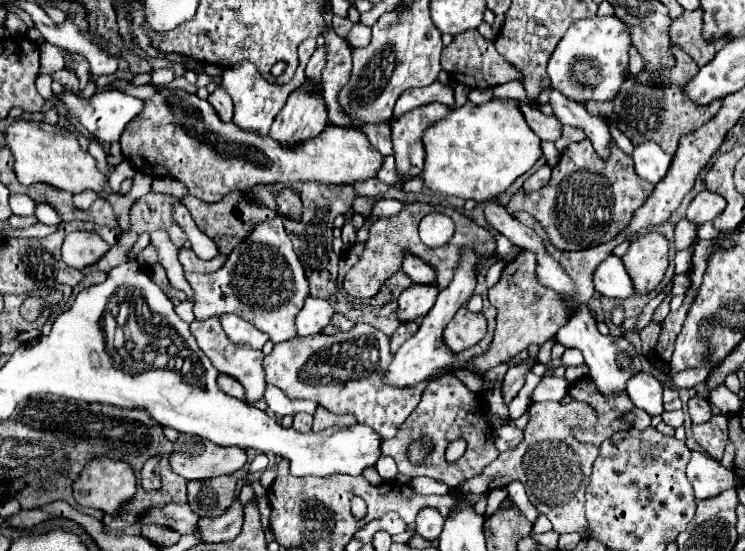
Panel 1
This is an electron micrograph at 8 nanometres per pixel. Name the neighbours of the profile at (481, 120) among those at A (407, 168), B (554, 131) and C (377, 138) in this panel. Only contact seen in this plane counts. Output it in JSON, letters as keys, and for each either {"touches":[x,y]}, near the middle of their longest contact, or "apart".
{"A":{"touches":[430,127]},"B":{"touches":[527,122]},"C":"apart"}

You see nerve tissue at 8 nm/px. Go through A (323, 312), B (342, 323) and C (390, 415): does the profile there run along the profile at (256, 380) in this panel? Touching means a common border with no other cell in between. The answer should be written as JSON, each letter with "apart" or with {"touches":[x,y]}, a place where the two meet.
{"A":"apart","B":"apart","C":{"touches":[264,371]}}

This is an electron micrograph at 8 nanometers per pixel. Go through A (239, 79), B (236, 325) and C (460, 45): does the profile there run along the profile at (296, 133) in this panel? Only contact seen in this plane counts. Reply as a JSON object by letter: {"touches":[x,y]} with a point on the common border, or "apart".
{"A":{"touches":[281,108]},"B":"apart","C":"apart"}

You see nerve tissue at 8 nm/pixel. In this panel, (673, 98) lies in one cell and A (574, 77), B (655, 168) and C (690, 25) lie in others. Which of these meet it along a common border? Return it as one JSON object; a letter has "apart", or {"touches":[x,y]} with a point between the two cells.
{"A":{"touches":[612,99]},"B":{"touches":[658,144]},"C":{"touches":[691,57]}}

